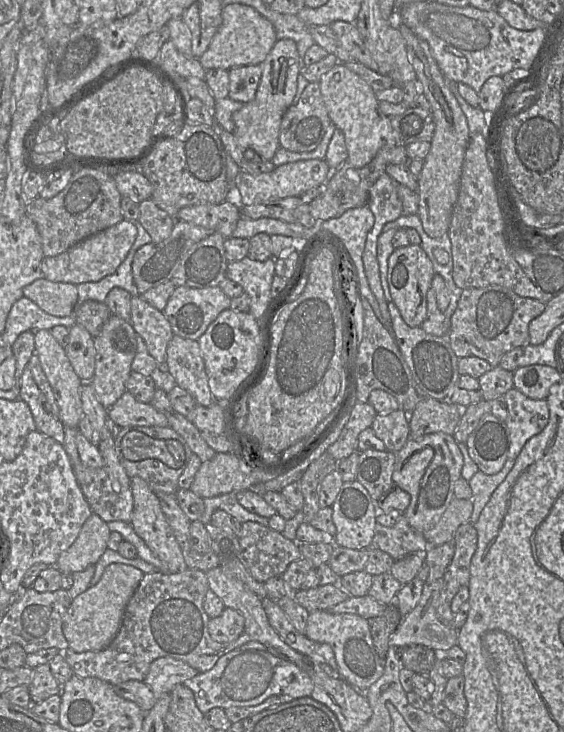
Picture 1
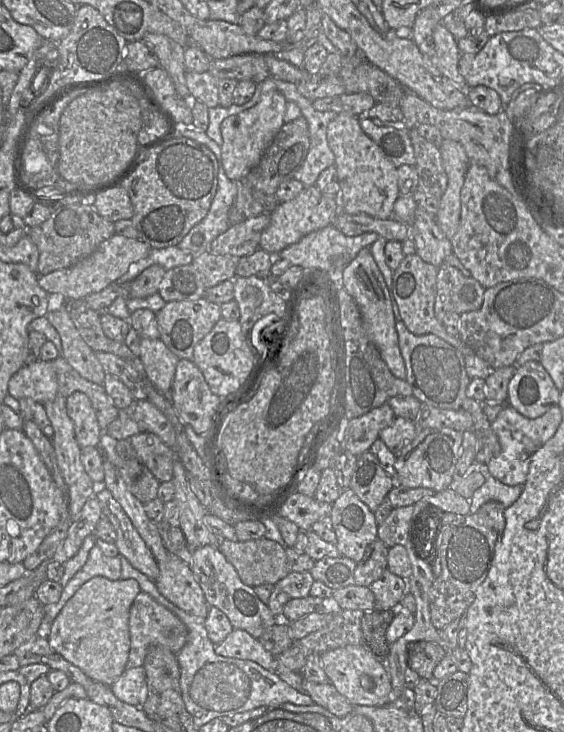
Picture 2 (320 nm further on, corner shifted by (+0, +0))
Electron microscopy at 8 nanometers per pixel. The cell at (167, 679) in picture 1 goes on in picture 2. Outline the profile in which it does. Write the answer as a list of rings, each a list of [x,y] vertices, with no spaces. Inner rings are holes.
[[[143,666],[126,668],[110,686],[113,694],[121,701],[135,707],[145,702],[146,672]]]

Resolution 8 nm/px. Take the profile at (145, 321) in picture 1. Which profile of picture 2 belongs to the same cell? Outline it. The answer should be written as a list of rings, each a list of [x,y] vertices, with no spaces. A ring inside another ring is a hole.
[[[143,338],[140,341],[140,360],[152,385],[169,395],[178,361],[180,360],[161,339]]]

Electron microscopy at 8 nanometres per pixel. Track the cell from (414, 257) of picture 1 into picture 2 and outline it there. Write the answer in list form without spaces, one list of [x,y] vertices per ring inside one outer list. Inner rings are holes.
[[[407,255],[393,271],[392,293],[397,303],[401,320],[414,335],[434,334],[458,349],[464,356],[475,354],[458,336],[449,335],[434,314],[437,290],[438,267],[425,262],[419,255]]]

